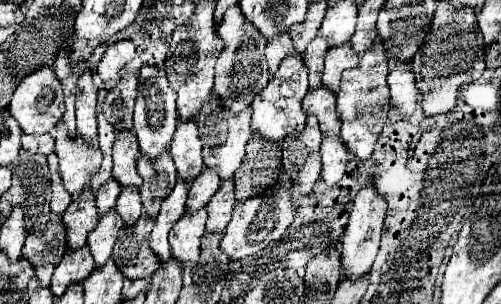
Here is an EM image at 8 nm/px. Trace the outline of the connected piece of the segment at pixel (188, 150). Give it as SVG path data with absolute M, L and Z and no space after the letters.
M196 118L178 120L176 134L170 144L170 154L174 158L178 176L186 178L186 182L192 182L202 172L202 142L198 136Z

